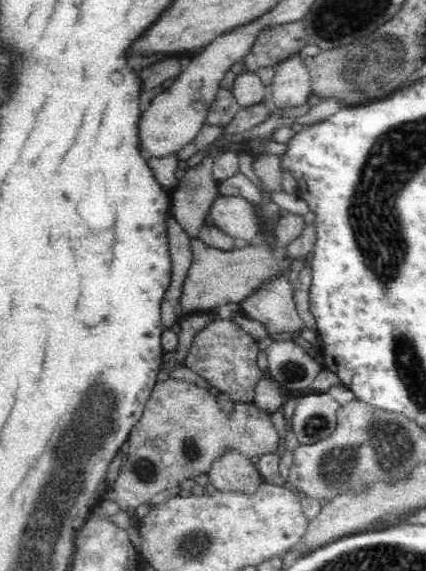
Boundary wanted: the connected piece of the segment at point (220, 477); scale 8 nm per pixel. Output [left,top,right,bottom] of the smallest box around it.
[209,446,261,492]

